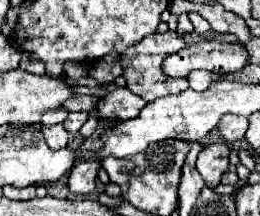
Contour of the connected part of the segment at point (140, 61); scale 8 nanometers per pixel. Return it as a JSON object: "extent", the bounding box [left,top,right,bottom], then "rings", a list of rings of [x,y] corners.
{"extent":[119,30,189,102],"rings":[[[169,30],[169,32],[155,32],[151,36],[145,36],[139,44],[133,44],[131,48],[127,48],[127,52],[121,54],[119,58],[119,64],[123,68],[123,78],[127,82],[127,88],[141,96],[145,102],[151,102],[159,96],[169,96],[169,94],[179,94],[183,90],[189,88],[189,82],[187,78],[169,78],[169,76],[163,76],[161,72],[161,66],[163,66],[163,60],[175,52],[179,52],[179,48],[185,48],[187,46],[187,40],[183,36],[179,36],[179,32],[175,30]]]}

